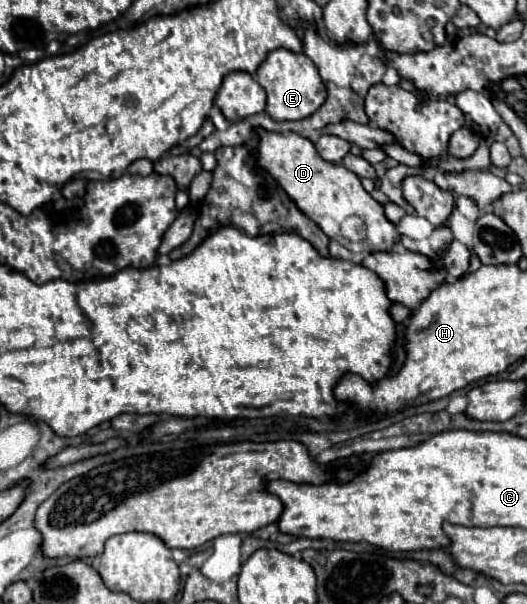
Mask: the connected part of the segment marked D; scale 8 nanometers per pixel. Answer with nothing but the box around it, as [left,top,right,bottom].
[257,129,401,253]

